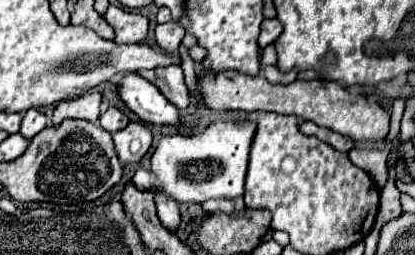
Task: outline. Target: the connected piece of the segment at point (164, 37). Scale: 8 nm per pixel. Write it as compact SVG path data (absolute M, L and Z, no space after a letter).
M167 22L167 24L159 24L155 28L155 36L157 36L157 44L161 46L163 52L179 52L185 30L175 22Z

